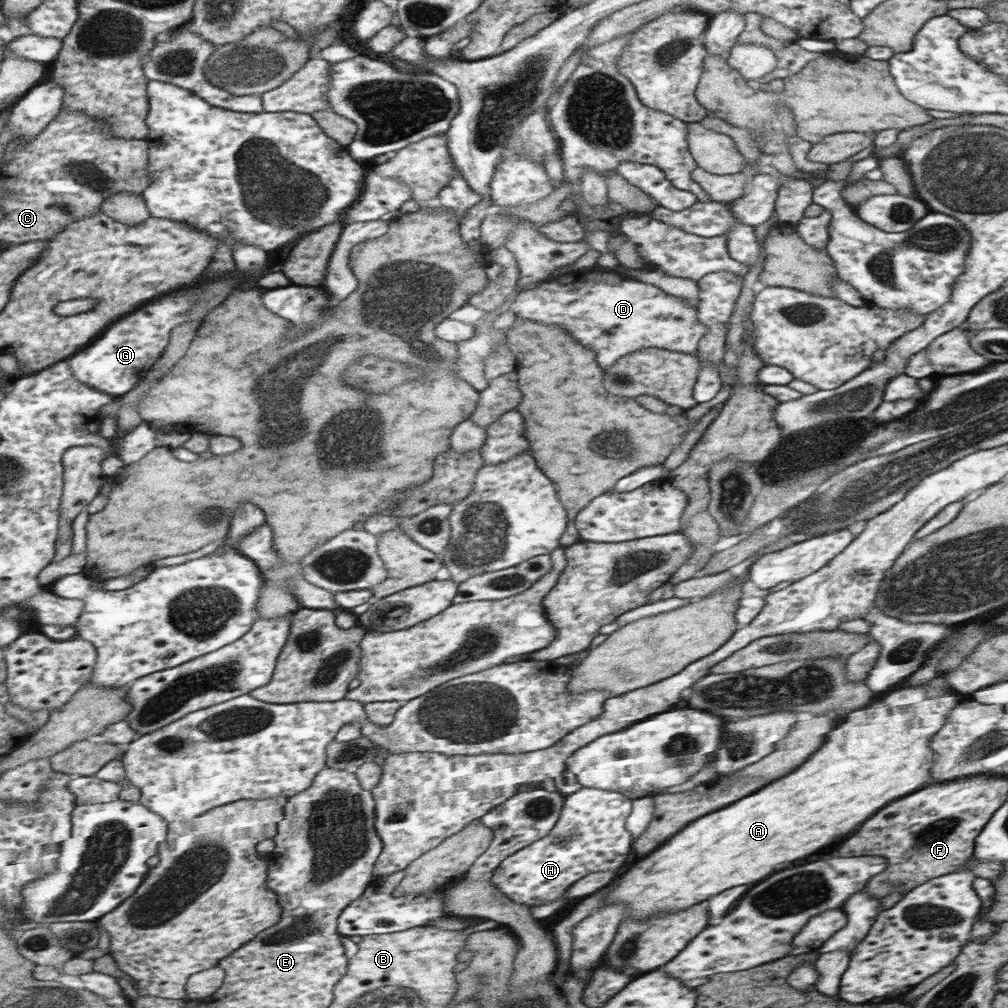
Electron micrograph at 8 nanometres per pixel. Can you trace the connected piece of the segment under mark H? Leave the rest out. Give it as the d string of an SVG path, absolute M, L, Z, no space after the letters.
M582 787L580 790L566 795L566 812L562 812L562 820L558 819L558 828L550 832L550 836L538 840L538 844L529 844L530 848L521 848L500 864L491 874L491 884L501 892L501 895L512 902L526 906L548 904L560 896L564 890L572 886L576 880L584 878L590 872L606 872L618 870L632 852L632 834L626 828L626 819L632 812L632 800L616 792L599 788Z

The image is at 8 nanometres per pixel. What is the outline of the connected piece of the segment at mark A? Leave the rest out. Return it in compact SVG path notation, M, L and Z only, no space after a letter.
M944 694L902 708L874 702L868 708L850 712L846 722L826 736L826 744L814 754L814 758L810 756L802 768L796 768L788 776L764 786L762 792L758 790L752 796L746 796L746 800L738 800L738 804L730 804L710 816L702 816L702 820L694 820L694 824L678 832L670 844L664 844L658 852L646 856L646 860L636 862L622 876L622 886L618 886L614 894L610 892L610 900L606 902L626 902L634 918L646 918L660 910L682 910L722 890L740 884L756 884L772 874L778 864L802 860L832 844L836 838L854 832L886 804L930 784L930 768L934 766L930 740L938 730L942 730L944 722L948 722L946 716L950 710L954 710L964 698L966 696L962 694Z

